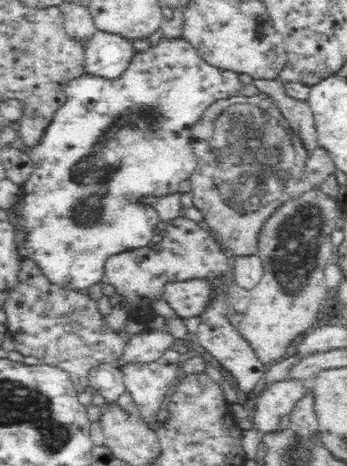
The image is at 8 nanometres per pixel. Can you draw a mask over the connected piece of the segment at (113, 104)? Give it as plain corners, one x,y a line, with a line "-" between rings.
164,36
147,50
135,51
119,78
84,72
71,80
67,84
65,102
56,110
55,121
47,130
44,142
28,151
34,171
25,181
27,195
23,196
23,204
17,204
18,222
29,233
23,248
25,258
35,259
51,282
89,292
89,288
104,280
107,258
150,247
160,216
143,200
149,196
177,194
179,183
191,180
197,162
194,147
189,144
189,130
195,126
193,122
201,121
205,110
215,102
241,95
245,86
239,75
207,63
182,36

